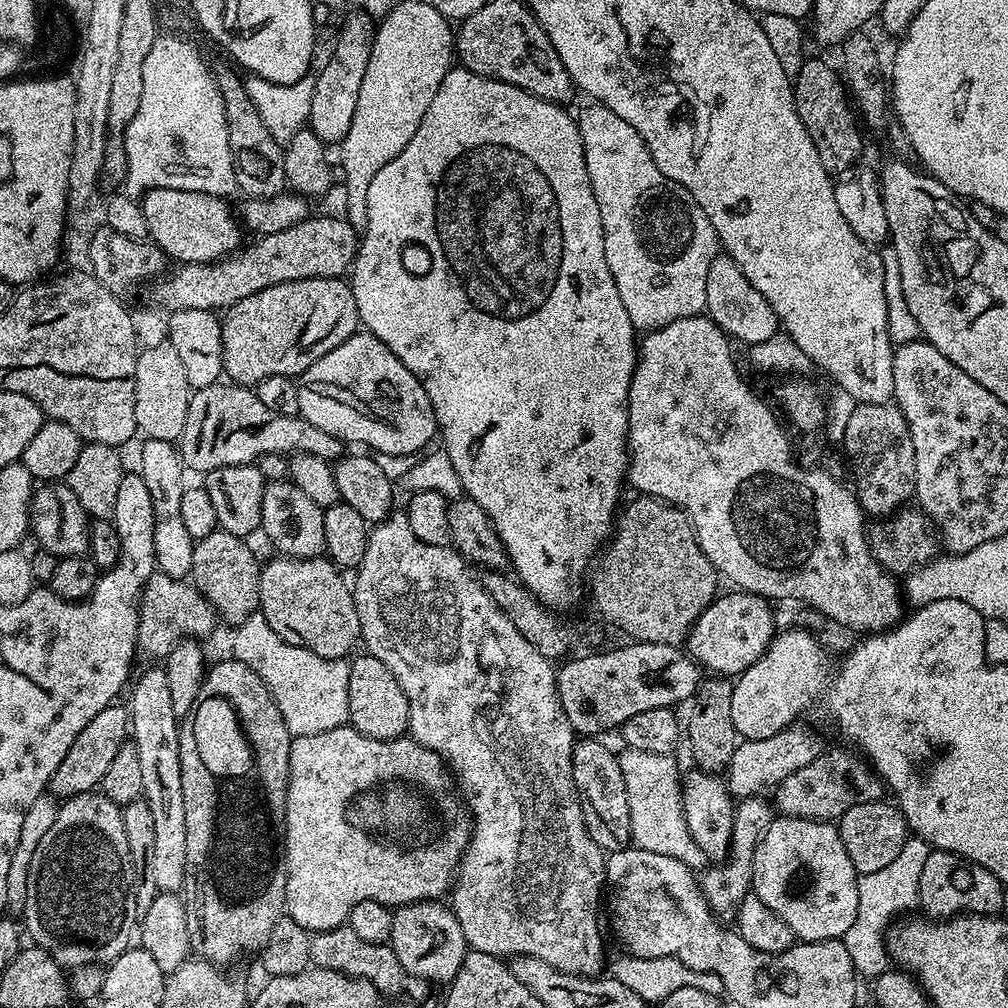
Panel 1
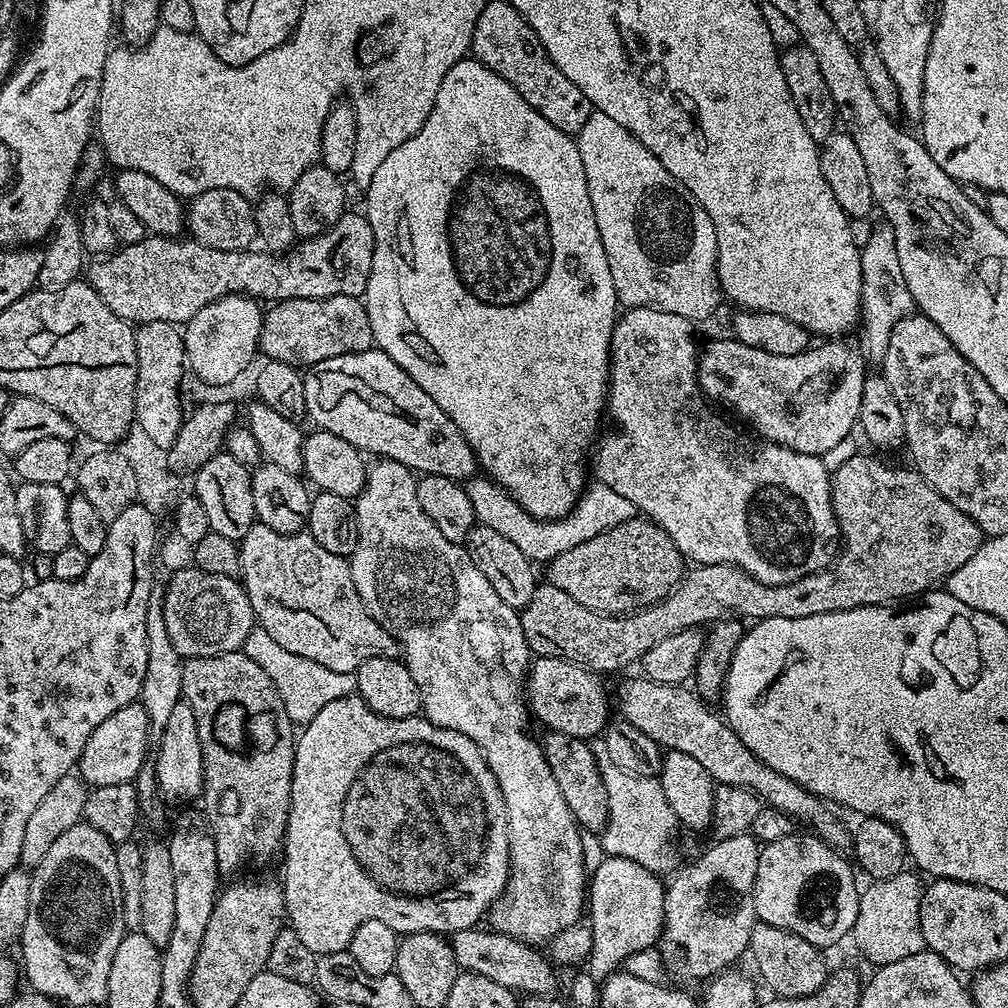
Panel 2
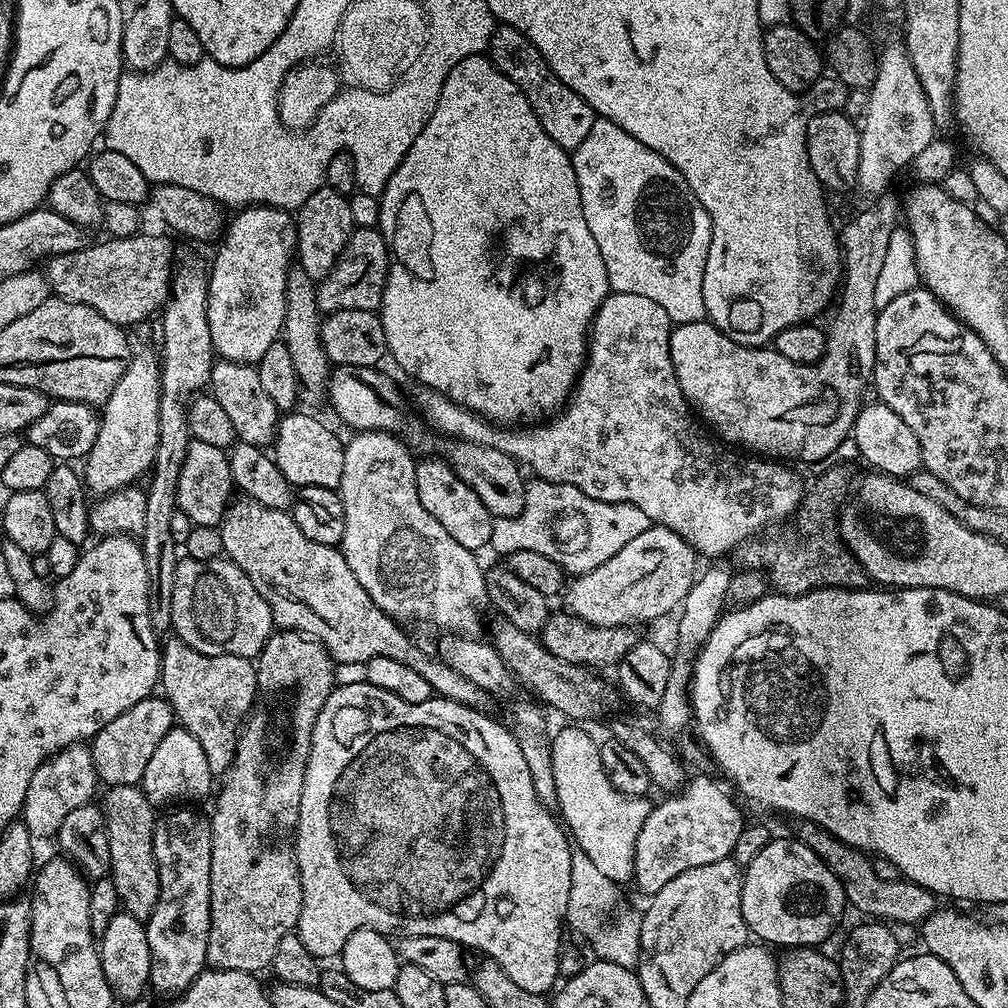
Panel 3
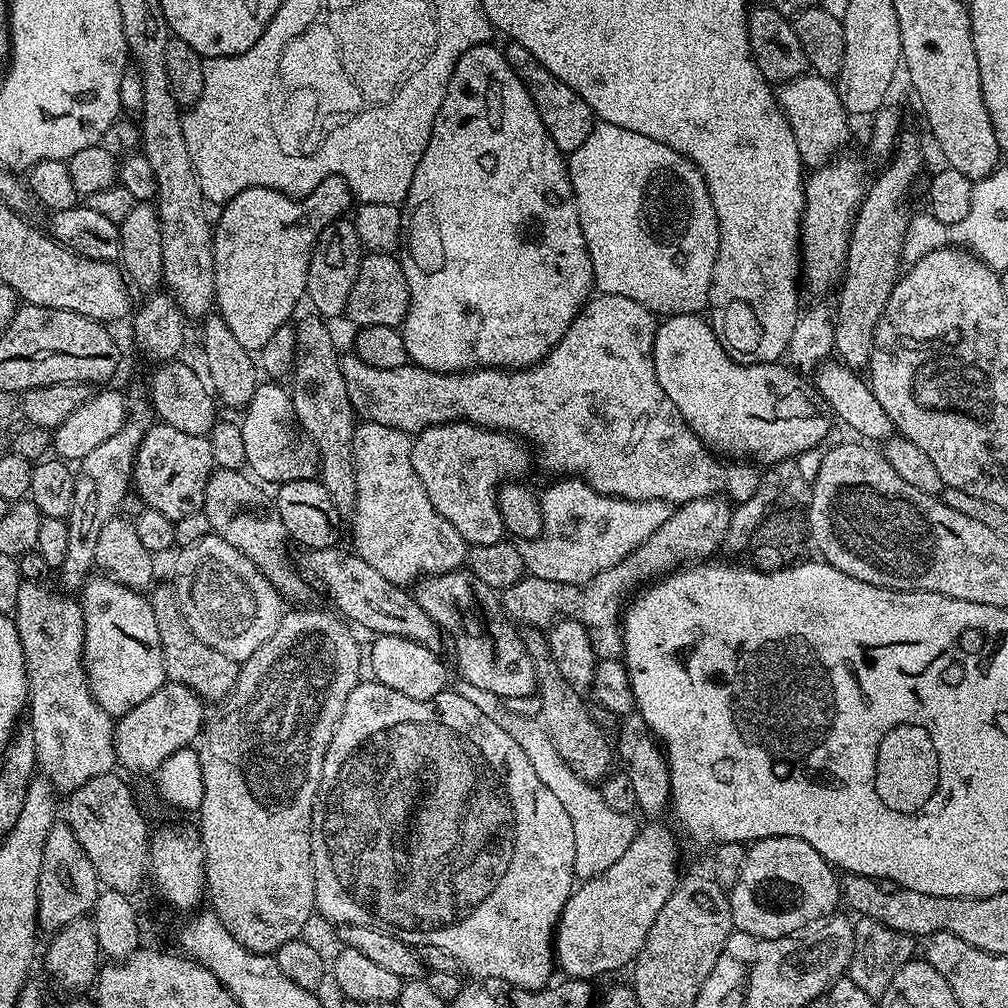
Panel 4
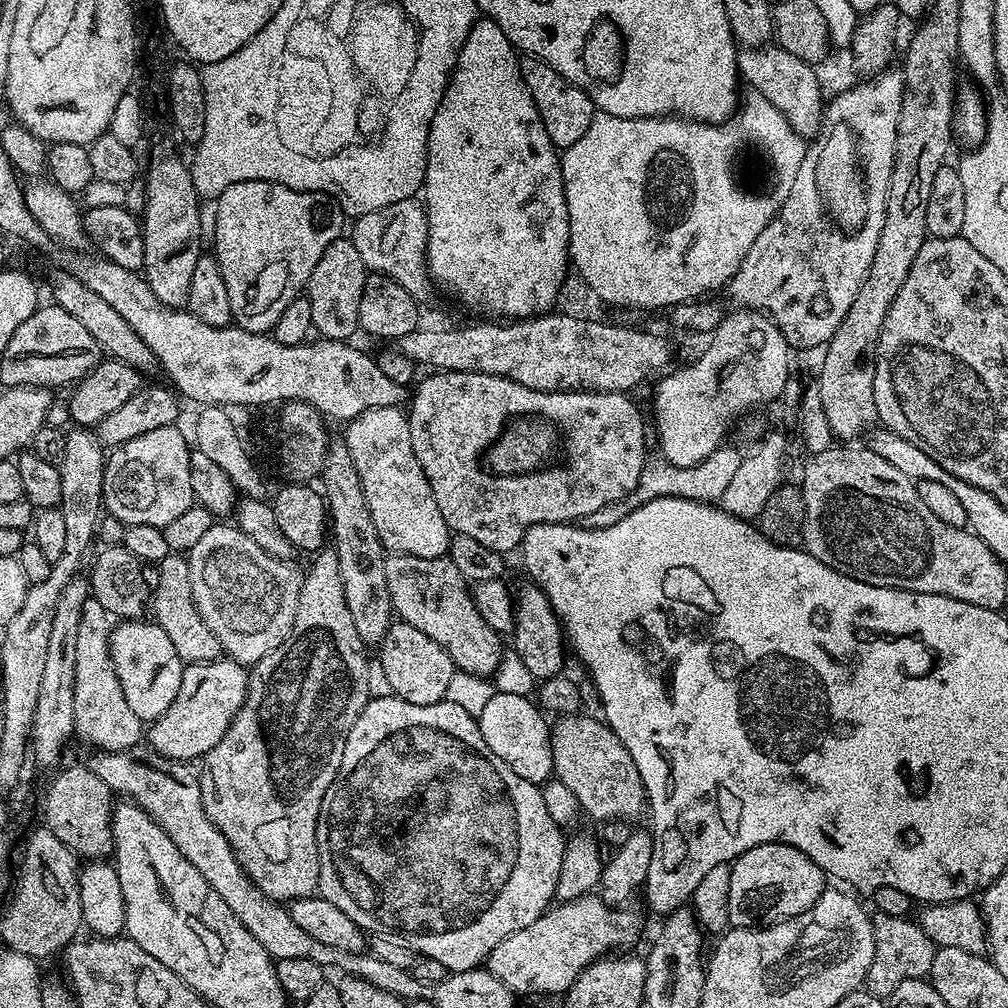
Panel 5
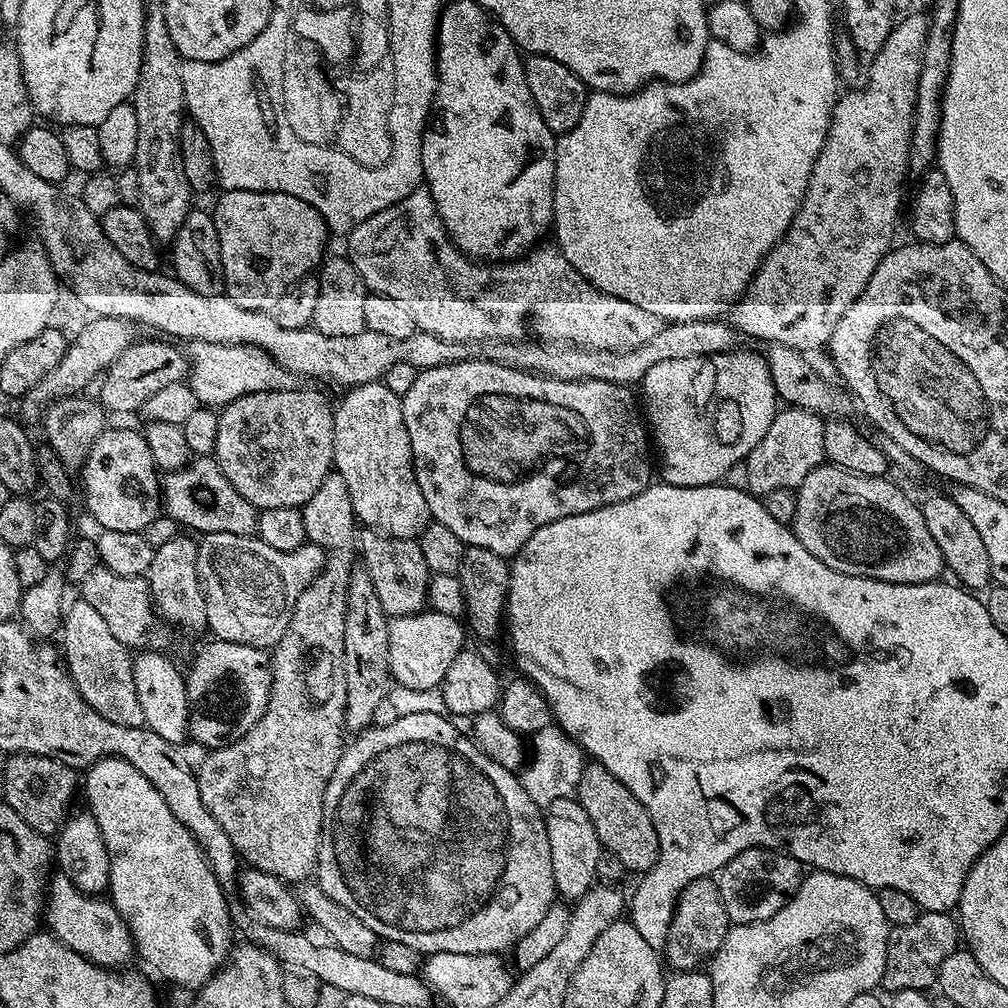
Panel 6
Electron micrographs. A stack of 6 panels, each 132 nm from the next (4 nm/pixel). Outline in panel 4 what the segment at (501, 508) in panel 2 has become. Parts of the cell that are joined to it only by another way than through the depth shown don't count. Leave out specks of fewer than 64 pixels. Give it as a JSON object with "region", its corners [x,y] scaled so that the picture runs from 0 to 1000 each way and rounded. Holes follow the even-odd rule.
{"region":[[[562,474],[548,481],[540,490],[537,489],[536,509],[538,524],[536,531],[529,537],[517,541],[521,564],[529,571],[543,576],[554,576],[556,579],[571,579],[567,574],[570,568],[590,571],[599,564],[611,561],[633,543],[641,534],[657,522],[669,502],[657,495],[621,496],[615,493],[597,491],[589,487],[579,476]]]}

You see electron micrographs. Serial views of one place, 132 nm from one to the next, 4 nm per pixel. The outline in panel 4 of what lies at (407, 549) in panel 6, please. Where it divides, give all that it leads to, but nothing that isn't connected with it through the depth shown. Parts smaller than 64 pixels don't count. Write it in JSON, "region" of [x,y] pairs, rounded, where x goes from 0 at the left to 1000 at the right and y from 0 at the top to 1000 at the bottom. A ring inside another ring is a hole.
{"region":[[[463,565],[422,571],[411,579],[415,601],[427,609],[438,628],[448,638],[455,674],[492,688],[497,695],[516,694],[533,686],[530,661],[516,637],[513,620],[500,610],[493,584]]]}

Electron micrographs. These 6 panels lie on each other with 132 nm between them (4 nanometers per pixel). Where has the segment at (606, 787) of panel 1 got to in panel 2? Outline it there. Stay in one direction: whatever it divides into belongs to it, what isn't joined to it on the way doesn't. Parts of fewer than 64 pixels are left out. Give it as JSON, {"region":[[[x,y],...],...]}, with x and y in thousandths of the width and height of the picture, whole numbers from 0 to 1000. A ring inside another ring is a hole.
{"region":[[[544,726],[541,731],[538,734],[540,751],[550,768],[550,776],[554,776],[554,784],[558,784],[558,792],[562,792],[562,800],[565,800],[567,811],[578,824],[598,826],[603,817],[603,781],[597,776],[586,737],[557,726]]]}

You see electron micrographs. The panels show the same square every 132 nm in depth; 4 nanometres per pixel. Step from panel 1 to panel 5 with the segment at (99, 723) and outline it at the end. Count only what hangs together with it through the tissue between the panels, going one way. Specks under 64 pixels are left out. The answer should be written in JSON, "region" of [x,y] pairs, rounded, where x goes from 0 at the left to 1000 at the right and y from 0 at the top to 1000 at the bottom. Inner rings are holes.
{"region":[[[219,653],[203,659],[188,659],[181,669],[181,681],[169,704],[150,715],[145,734],[151,743],[170,754],[197,755],[224,728],[246,688],[247,664],[234,655]]]}

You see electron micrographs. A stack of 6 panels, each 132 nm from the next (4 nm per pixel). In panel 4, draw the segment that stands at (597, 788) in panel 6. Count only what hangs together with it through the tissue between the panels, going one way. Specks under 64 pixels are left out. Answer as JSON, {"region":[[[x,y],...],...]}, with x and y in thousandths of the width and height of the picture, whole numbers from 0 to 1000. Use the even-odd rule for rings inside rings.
{"region":[[[524,621],[516,627],[516,637],[530,661],[532,675],[532,693],[536,706],[537,721],[548,734],[554,748],[565,761],[584,776],[599,773],[606,762],[607,742],[598,726],[598,721],[591,716],[586,703],[579,698],[578,689],[568,685],[550,657],[544,640],[544,632],[535,622]]]}

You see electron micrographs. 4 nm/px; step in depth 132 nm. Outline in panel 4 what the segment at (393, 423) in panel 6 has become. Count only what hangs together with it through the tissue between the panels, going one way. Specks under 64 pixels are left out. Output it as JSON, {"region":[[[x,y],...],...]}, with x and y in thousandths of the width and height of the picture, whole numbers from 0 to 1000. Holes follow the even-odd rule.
{"region":[[[358,420],[349,436],[349,457],[353,467],[353,503],[349,505],[347,515],[349,515],[350,540],[348,543],[351,545],[352,551],[358,552],[363,558],[367,558],[367,562],[371,562],[371,565],[375,565],[375,569],[379,569],[379,573],[387,573],[387,577],[398,581],[408,580],[422,571],[434,571],[439,567],[453,566],[463,557],[466,547],[465,541],[460,539],[458,530],[454,530],[454,526],[450,526],[450,522],[446,522],[446,518],[442,518],[442,514],[438,514],[438,510],[435,510],[435,506],[431,506],[427,494],[423,494],[423,486],[419,486],[419,478],[415,478],[415,470],[409,461],[409,437],[406,430],[396,429],[387,423]]]}

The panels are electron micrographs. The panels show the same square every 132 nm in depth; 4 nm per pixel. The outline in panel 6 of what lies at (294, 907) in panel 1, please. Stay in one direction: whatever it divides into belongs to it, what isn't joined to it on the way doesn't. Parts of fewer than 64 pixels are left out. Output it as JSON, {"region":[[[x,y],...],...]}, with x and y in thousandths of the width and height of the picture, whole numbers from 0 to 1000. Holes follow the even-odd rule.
{"region":[[[411,707],[397,709],[393,716],[387,720],[370,720],[356,727],[351,738],[346,737],[341,745],[337,747],[337,755],[331,764],[331,768],[327,772],[327,776],[323,780],[323,788],[321,789],[321,826],[317,832],[317,853],[313,857],[312,866],[313,876],[316,877],[317,882],[323,887],[327,887],[327,891],[331,891],[331,895],[335,895],[335,899],[343,899],[343,903],[347,903],[347,907],[355,907],[355,911],[359,911],[359,915],[363,915],[363,919],[367,919],[367,923],[371,923],[371,927],[378,934],[390,933],[391,935],[403,935],[403,938],[411,938],[411,942],[428,946],[431,944],[445,944],[446,946],[482,946],[490,944],[500,946],[511,941],[514,934],[522,931],[522,927],[526,927],[526,923],[530,923],[530,919],[534,919],[534,915],[538,915],[538,911],[542,911],[542,903],[546,903],[546,899],[553,892],[553,883],[550,873],[550,863],[547,861],[546,836],[542,825],[542,815],[540,814],[540,806],[538,802],[527,794],[526,789],[517,778],[517,771],[511,765],[500,762],[484,751],[478,744],[477,740],[467,729],[459,730],[446,715],[445,711],[435,707]]]}

